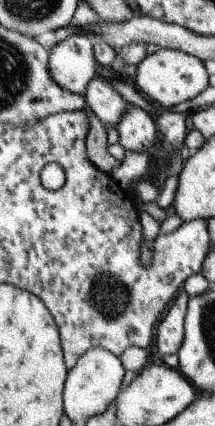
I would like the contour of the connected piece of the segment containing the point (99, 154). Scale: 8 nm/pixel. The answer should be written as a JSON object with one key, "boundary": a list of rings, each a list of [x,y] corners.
{"boundary":[[[94,117],[90,121],[85,138],[86,158],[99,170],[104,173],[121,168],[121,163],[110,156],[107,151],[105,129],[100,121]]]}

